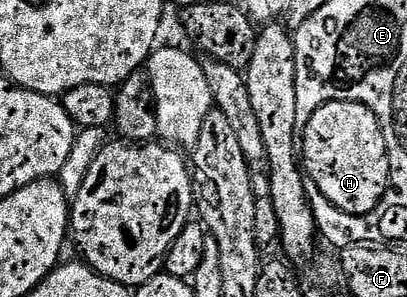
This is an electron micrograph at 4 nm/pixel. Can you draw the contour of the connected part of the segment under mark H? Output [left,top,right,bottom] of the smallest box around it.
[301,101,390,217]

